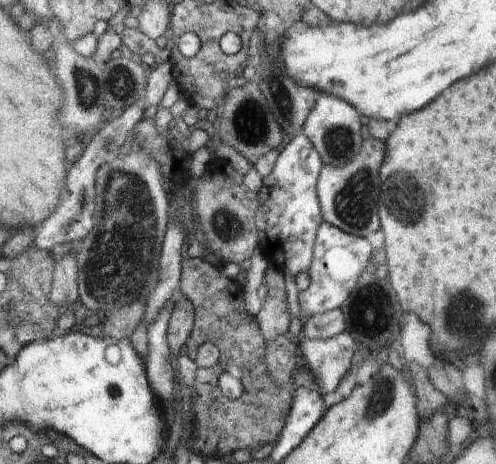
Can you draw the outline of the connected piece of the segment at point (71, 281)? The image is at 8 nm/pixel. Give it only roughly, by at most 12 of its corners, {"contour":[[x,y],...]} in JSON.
{"contour":[[77,257],[55,261],[50,302],[60,308],[78,298]]}

